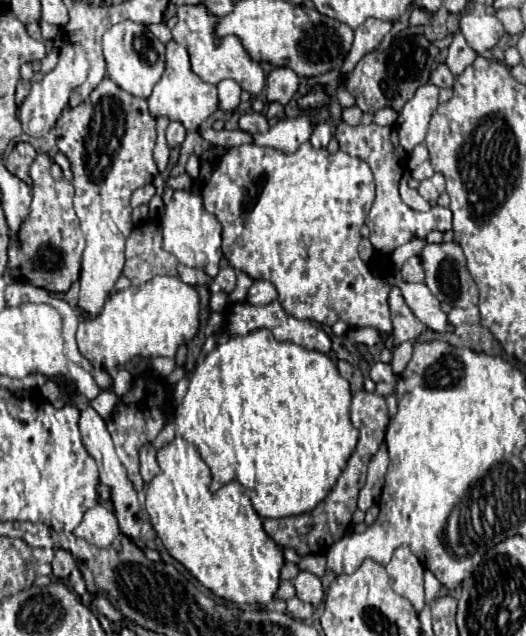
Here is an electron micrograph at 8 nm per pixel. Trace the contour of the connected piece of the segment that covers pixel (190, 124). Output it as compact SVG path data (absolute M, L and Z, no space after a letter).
M168 42L166 44L166 70L164 70L160 82L154 86L154 92L150 94L148 104L150 104L150 114L152 116L164 114L170 120L180 122L186 128L186 132L194 132L194 130L200 128L200 124L208 116L212 116L218 110L220 100L218 100L216 86L200 80L200 76L196 76L192 72L186 48L182 48L176 42Z

